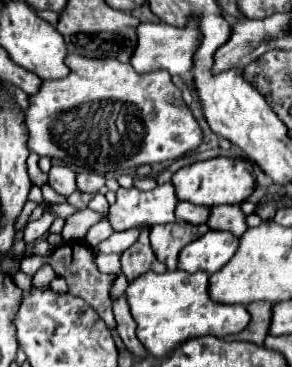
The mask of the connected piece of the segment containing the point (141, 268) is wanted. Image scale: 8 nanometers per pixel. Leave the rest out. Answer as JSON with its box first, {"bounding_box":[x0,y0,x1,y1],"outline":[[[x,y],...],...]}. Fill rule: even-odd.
{"bounding_box":[122,230,166,282],"outline":[[[140,230],[138,240],[122,254],[122,272],[128,278],[128,282],[136,280],[140,274],[146,272],[166,272],[166,266],[158,262],[158,258],[152,252],[148,230]]]}

